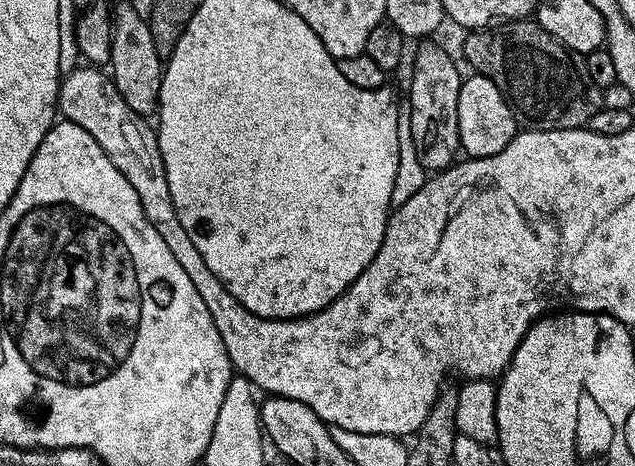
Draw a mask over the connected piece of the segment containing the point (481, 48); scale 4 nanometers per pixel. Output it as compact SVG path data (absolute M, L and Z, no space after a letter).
M520 19L506 26L507 41L492 31L471 31L467 37L467 61L480 77L490 77L494 85L505 86L505 96L520 118L527 120L532 129L581 129L590 126L593 115L604 108L604 90L598 89L589 79L586 64L570 49L566 49L549 31L541 28L534 19Z

